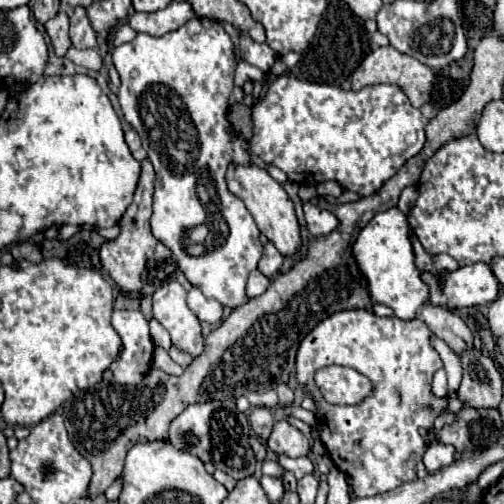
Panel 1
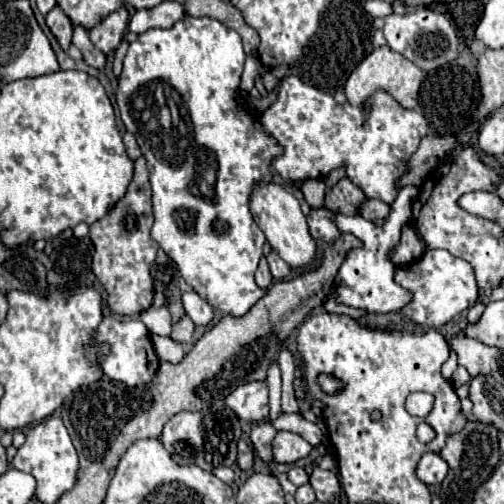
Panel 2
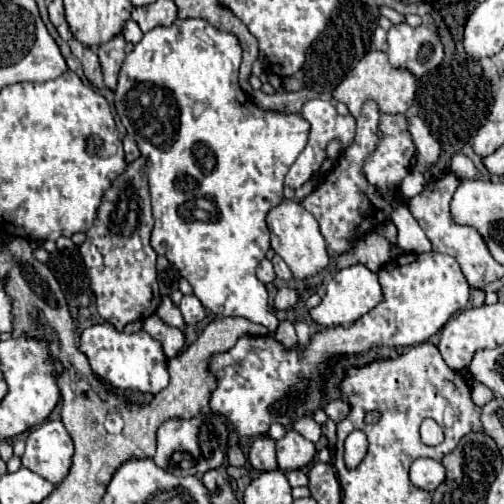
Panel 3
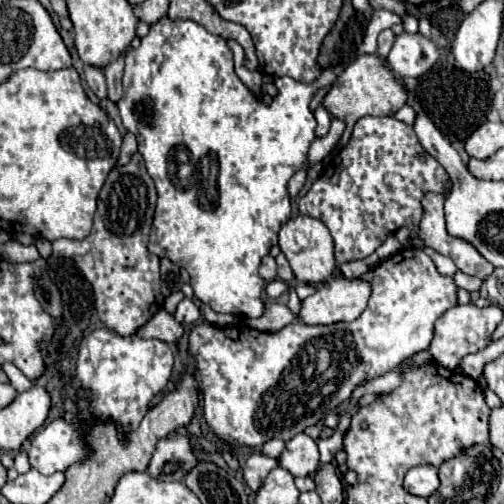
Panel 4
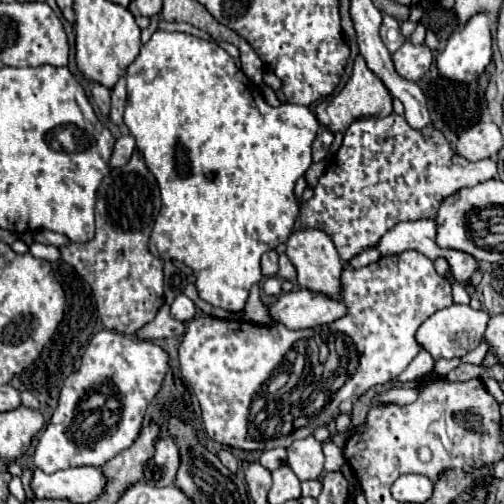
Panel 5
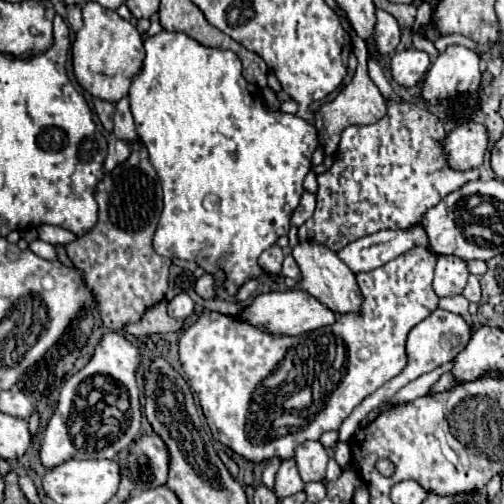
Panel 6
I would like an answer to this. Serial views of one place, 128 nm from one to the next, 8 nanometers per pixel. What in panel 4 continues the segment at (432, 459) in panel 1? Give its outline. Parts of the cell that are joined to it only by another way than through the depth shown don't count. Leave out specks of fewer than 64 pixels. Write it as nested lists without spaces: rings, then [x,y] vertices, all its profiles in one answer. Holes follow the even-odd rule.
[[[430,464],[414,466],[404,476],[404,490],[408,494],[414,494],[414,496],[428,498],[432,492],[436,492],[438,486],[440,486],[438,470],[434,466],[430,466]]]

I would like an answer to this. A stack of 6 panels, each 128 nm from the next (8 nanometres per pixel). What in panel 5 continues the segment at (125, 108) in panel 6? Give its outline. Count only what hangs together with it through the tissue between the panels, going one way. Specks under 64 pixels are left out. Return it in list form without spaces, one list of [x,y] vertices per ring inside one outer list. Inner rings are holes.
[[[120,78],[118,84],[112,90],[112,112],[110,112],[110,120],[116,126],[122,126],[122,114],[124,114],[124,106],[126,106],[126,80]]]

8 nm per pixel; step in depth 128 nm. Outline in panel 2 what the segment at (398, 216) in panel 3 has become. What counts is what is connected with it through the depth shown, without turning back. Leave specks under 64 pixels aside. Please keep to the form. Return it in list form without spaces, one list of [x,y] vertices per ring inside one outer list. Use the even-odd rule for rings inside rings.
[[[286,76],[278,90],[278,100],[260,116],[262,126],[284,146],[284,154],[274,160],[276,172],[294,186],[300,186],[310,178],[320,180],[330,170],[346,166],[348,178],[366,198],[378,198],[392,204],[398,194],[394,184],[422,140],[420,130],[422,126],[426,128],[424,116],[416,110],[402,108],[382,90],[370,96],[368,120],[362,116],[362,106],[340,106],[330,94],[304,84],[296,76]]]

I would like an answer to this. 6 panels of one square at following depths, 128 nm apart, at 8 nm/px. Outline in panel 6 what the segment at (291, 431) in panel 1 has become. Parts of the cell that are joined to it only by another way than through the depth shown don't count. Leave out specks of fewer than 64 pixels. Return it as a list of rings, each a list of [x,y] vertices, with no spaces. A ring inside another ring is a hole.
[[[304,442],[296,448],[294,456],[304,482],[320,482],[326,476],[328,452],[320,442]]]

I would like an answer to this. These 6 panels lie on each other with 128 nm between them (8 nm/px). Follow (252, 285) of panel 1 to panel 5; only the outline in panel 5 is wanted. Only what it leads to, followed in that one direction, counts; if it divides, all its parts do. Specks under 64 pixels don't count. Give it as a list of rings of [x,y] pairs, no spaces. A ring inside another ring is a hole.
[[[270,250],[262,256],[262,274],[266,278],[278,274],[278,254],[276,254],[276,250]]]

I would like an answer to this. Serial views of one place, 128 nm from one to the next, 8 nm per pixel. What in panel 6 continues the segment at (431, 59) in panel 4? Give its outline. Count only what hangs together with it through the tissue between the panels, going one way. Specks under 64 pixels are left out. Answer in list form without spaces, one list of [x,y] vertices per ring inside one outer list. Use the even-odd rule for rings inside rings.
[[[402,50],[396,52],[390,60],[390,74],[394,82],[404,88],[416,86],[430,66],[430,56],[420,50]]]

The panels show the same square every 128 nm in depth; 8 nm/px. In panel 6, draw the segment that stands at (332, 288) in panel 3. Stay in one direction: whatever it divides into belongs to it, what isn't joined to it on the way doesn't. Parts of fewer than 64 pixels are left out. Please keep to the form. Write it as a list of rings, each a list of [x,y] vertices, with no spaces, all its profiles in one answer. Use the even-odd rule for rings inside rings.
[[[286,290],[286,292],[266,292],[258,294],[250,306],[246,306],[238,318],[246,320],[256,328],[264,328],[264,332],[272,332],[274,336],[300,336],[336,322],[336,314],[322,306],[314,296],[306,290]]]

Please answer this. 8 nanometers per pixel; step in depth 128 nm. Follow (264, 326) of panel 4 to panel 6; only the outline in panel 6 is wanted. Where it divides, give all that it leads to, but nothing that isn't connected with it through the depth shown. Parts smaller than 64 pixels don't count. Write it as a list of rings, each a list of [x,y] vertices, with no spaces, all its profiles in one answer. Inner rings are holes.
[[[252,278],[252,280],[246,280],[246,282],[244,282],[244,284],[238,288],[238,292],[236,292],[236,298],[238,298],[240,302],[244,302],[244,300],[252,298],[254,290],[256,290],[256,280],[254,280],[254,278]]]

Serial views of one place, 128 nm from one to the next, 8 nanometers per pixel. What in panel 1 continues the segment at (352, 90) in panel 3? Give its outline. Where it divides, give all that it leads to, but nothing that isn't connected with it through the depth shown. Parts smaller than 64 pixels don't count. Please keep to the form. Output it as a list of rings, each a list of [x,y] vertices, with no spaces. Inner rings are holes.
[[[384,46],[384,48],[378,48],[378,50],[370,52],[364,58],[364,62],[358,66],[358,70],[352,74],[352,90],[356,92],[356,90],[360,90],[364,86],[384,84],[384,82],[400,86],[404,90],[404,94],[408,96],[410,104],[414,108],[420,108],[430,98],[430,90],[432,90],[432,84],[434,84],[434,74],[432,74],[432,70],[428,66],[420,64],[416,58],[402,54],[396,48],[392,48],[392,46]]]

